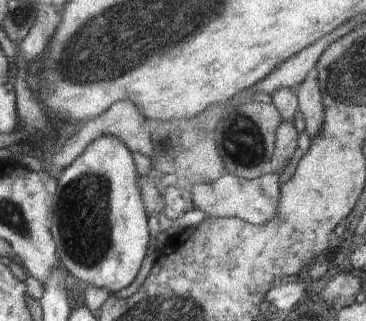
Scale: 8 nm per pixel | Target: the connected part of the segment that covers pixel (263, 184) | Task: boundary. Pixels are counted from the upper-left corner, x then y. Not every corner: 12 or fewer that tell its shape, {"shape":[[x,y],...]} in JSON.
{"shape":[[284,169],[226,173],[189,189],[207,216],[254,225],[276,215]]}

